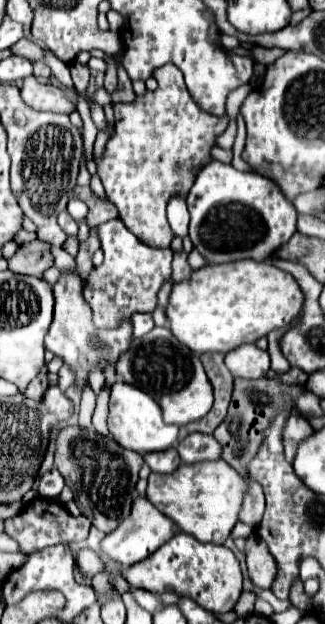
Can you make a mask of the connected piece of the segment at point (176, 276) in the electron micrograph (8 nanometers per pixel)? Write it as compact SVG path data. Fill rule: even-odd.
M181 251L181 253L175 253L173 257L173 275L171 275L171 281L173 283L179 283L179 281L185 281L191 277L191 267L187 263L187 253Z

